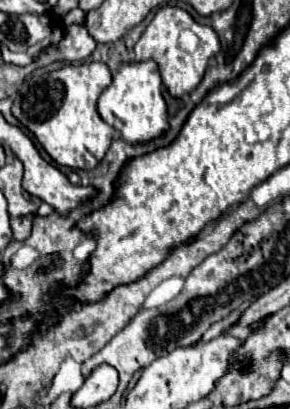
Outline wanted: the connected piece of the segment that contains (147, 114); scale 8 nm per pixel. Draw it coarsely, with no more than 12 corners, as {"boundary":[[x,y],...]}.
{"boundary":[[153,60],[121,62],[99,116],[129,144],[167,128]]}

